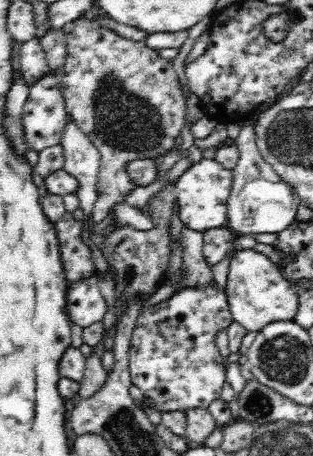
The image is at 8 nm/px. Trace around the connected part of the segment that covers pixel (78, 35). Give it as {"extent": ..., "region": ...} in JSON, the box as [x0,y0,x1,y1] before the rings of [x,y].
{"extent":[59,16,187,234],"region":[[[88,16],[80,19],[75,19],[73,21],[73,28],[66,34],[66,44],[67,44],[67,57],[64,65],[62,65],[61,75],[59,81],[62,87],[62,94],[65,99],[66,112],[71,117],[72,121],[76,123],[76,126],[82,130],[86,136],[91,140],[91,142],[97,147],[97,150],[101,155],[101,165],[100,173],[98,173],[98,197],[95,205],[91,207],[91,219],[94,227],[101,234],[110,234],[114,229],[116,229],[116,219],[112,217],[112,205],[118,205],[118,203],[126,203],[128,201],[128,195],[137,188],[134,183],[128,178],[128,174],[123,168],[127,161],[132,161],[133,159],[156,159],[156,157],[168,154],[171,150],[174,150],[174,145],[176,145],[176,139],[180,135],[180,130],[185,125],[186,107],[187,103],[184,100],[184,95],[182,94],[182,87],[179,81],[176,71],[173,69],[171,61],[166,59],[161,59],[157,50],[148,48],[145,43],[140,40],[136,41],[133,39],[128,39],[123,35],[118,34],[118,32],[112,30],[112,28],[106,27],[98,20],[89,18]]]}

